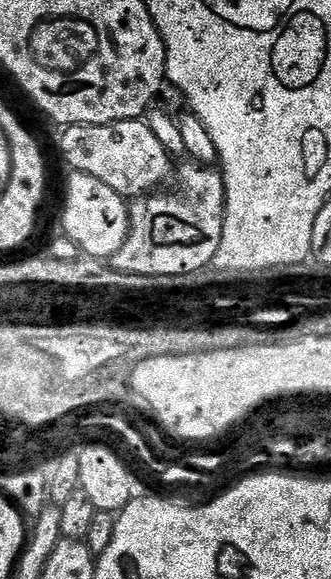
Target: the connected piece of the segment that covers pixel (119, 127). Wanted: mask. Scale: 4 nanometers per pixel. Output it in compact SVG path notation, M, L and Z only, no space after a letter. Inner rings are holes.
M129 119L128 121L116 121L108 125L72 125L61 132L62 140L58 147L62 150L62 159L67 163L70 171L88 173L88 177L96 177L96 181L104 181L104 185L109 185L111 189L116 189L123 199L133 201L143 198L147 193L154 193L166 178L171 178L172 167L170 163L172 156L166 152L164 145L156 138L156 133L152 133L149 122L142 119Z

